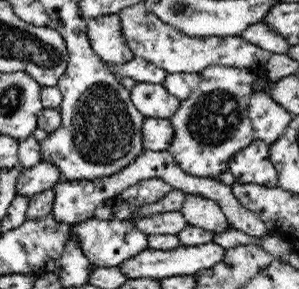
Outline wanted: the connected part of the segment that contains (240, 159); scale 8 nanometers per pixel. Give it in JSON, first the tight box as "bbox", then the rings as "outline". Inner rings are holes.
{"bbox":[228,139,279,187],"outline":[[[255,139],[230,158],[228,170],[241,184],[253,183],[264,187],[279,187],[279,175],[269,158],[266,142]]]}

